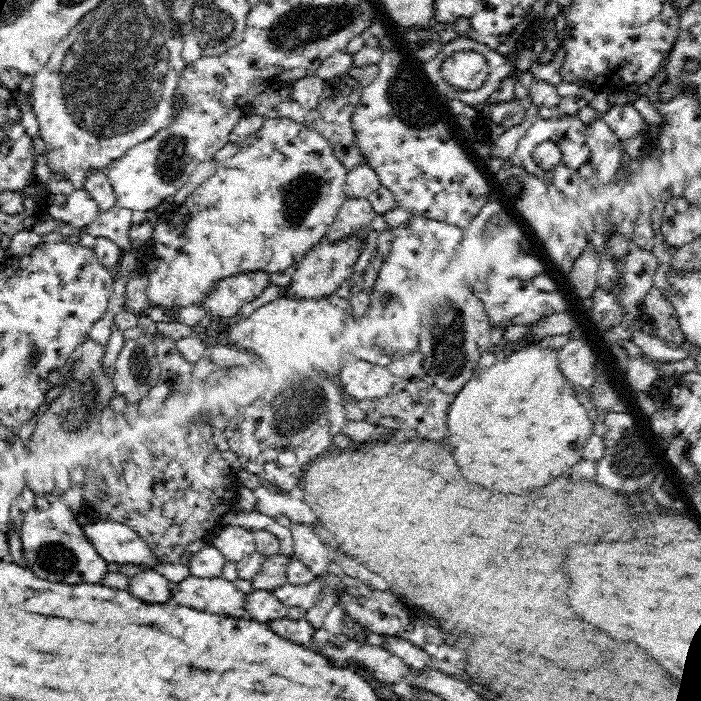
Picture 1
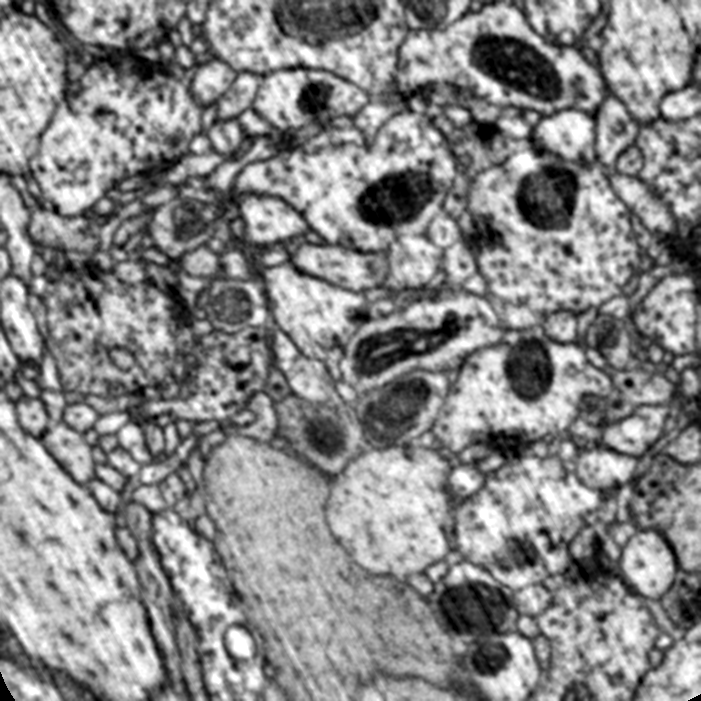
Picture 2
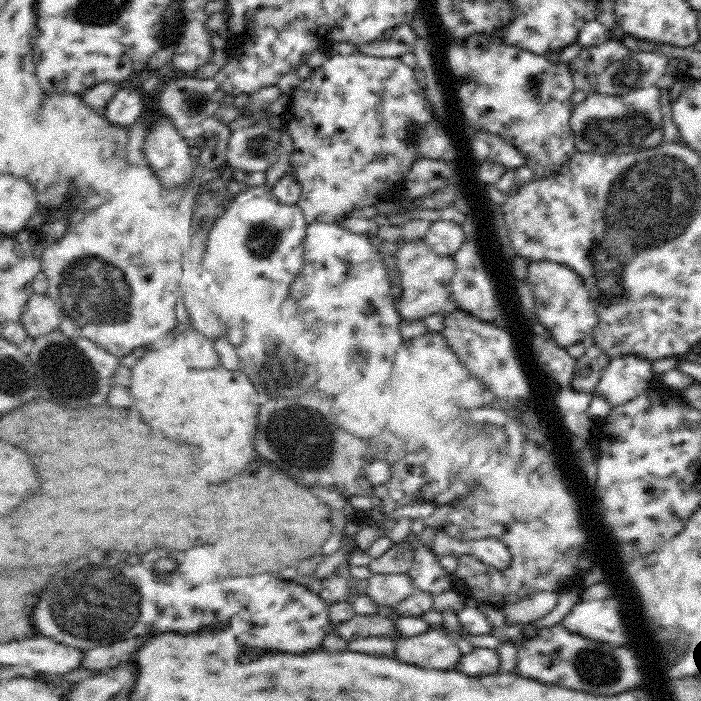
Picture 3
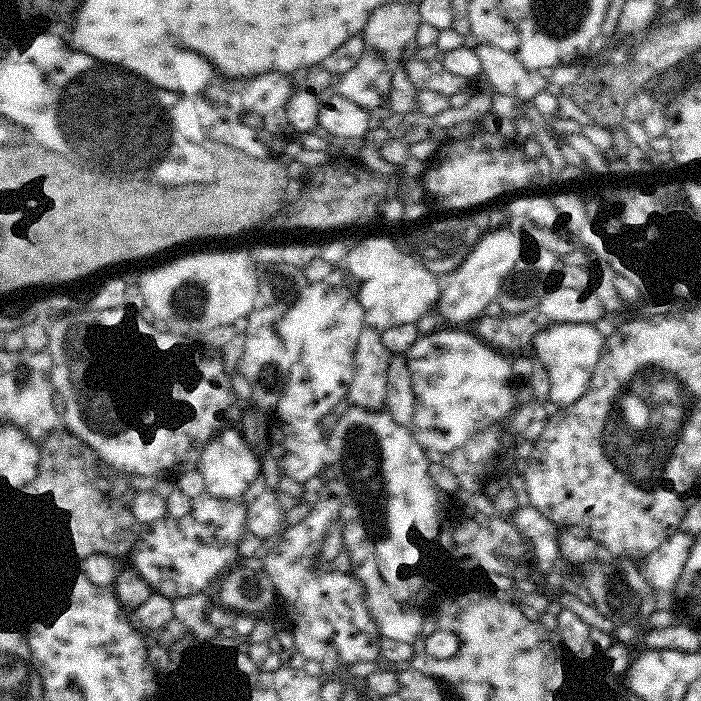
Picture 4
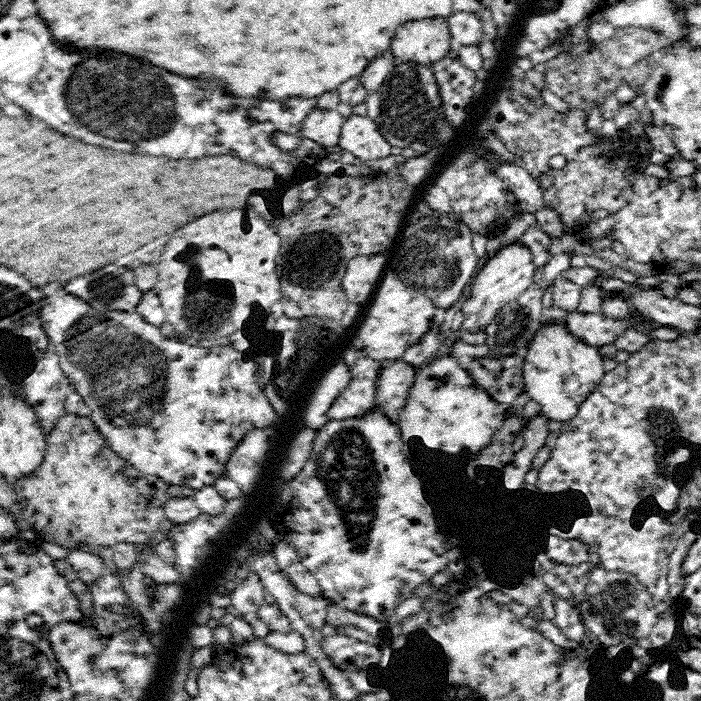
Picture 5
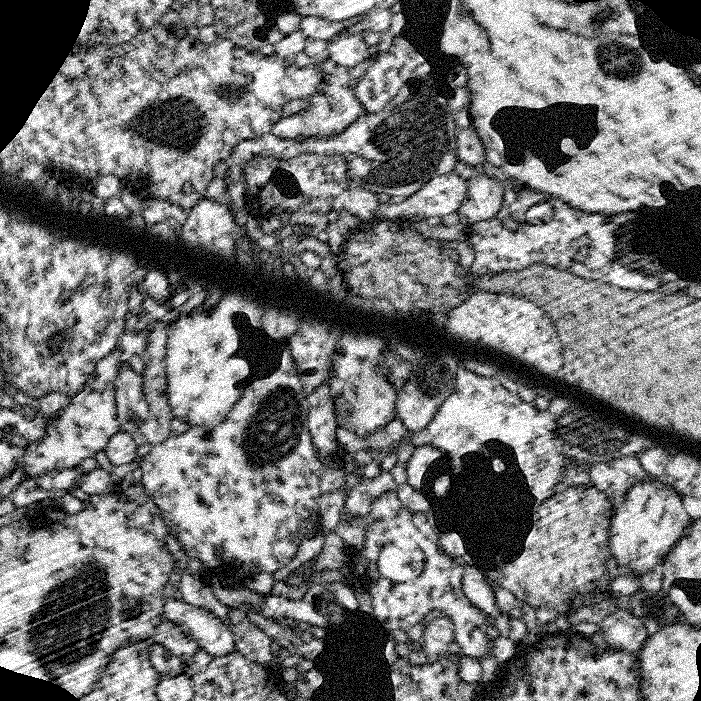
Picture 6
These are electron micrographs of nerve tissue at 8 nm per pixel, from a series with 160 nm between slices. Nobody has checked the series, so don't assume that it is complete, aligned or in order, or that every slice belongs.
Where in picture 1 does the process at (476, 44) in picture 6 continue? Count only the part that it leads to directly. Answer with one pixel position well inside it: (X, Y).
(213, 594)

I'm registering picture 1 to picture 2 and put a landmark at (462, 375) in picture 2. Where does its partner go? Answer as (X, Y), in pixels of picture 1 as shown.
(479, 284)

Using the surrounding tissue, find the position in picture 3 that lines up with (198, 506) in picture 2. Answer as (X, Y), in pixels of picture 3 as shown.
(307, 572)

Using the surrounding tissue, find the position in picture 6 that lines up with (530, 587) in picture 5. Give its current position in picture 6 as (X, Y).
(68, 492)

